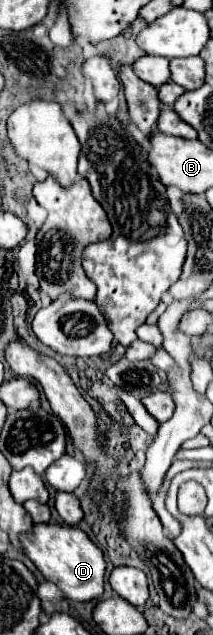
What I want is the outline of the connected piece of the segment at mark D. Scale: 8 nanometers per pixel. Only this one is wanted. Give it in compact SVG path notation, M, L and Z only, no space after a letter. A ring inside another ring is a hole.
M44 523L36 525L32 535L24 535L20 541L24 545L26 555L34 561L44 579L58 585L68 599L86 603L98 599L104 593L104 573L106 573L104 555L82 529Z

